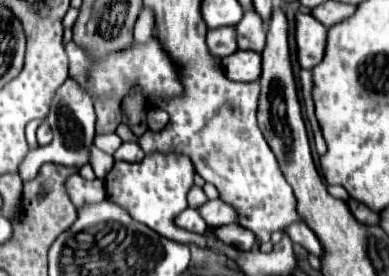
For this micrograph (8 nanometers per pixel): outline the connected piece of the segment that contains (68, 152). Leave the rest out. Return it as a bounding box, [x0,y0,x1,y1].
[20,79,96,181]

